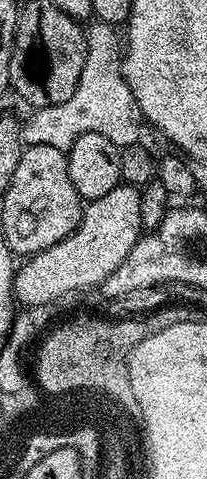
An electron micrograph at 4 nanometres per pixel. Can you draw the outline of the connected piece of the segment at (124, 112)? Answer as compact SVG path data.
M91 21L85 29L84 60L80 67L79 82L77 82L74 94L60 104L35 109L29 114L28 120L22 124L20 132L21 143L27 147L32 145L53 146L67 153L73 143L84 133L96 133L114 142L117 147L133 147L139 143L140 124L142 118L139 108L134 102L133 95L125 84L122 71L122 40L118 38L115 25L108 21Z

